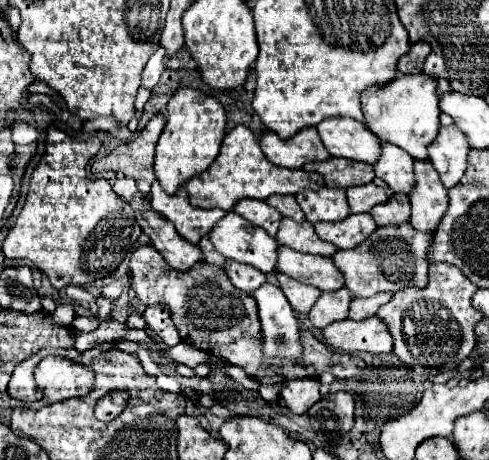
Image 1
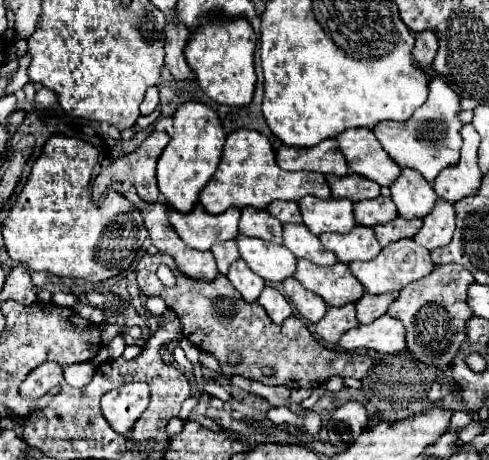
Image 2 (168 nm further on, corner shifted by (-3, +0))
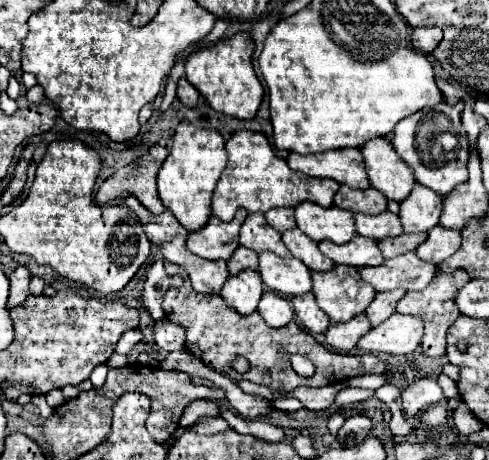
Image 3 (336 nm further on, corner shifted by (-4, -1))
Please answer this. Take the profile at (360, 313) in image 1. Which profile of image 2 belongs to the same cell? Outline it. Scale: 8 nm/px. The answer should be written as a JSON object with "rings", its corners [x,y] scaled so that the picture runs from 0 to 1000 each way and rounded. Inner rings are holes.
{"rings":[[[796,633],[783,641],[759,641],[746,637],[742,650],[734,650],[734,659],[726,659],[730,667],[730,698],[734,702],[759,702],[771,689],[791,680],[791,667],[812,650],[812,633]]]}

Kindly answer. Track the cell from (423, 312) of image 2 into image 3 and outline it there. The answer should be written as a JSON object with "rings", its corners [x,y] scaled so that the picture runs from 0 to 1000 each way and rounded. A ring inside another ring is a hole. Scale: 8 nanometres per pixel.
{"rings":[[[933,587],[933,591],[920,591],[920,596],[896,591],[888,600],[888,609],[867,630],[830,635],[830,643],[814,657],[814,678],[818,683],[847,683],[847,687],[867,696],[871,722],[867,722],[867,735],[863,735],[863,761],[867,761],[871,774],[900,778],[900,774],[912,770],[912,722],[928,704],[928,696],[941,687],[937,670],[933,670],[933,657],[928,657],[928,643],[957,609],[961,609],[961,600],[949,587]]]}

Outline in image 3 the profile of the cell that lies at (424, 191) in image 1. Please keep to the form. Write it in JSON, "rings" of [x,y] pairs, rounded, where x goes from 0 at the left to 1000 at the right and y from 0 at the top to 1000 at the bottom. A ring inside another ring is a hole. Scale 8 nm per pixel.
{"rings":[[[892,491],[875,504],[875,522],[859,530],[859,539],[851,539],[851,552],[867,570],[883,570],[888,578],[896,578],[904,565],[920,561],[941,539],[941,526],[945,526],[941,504]]]}

